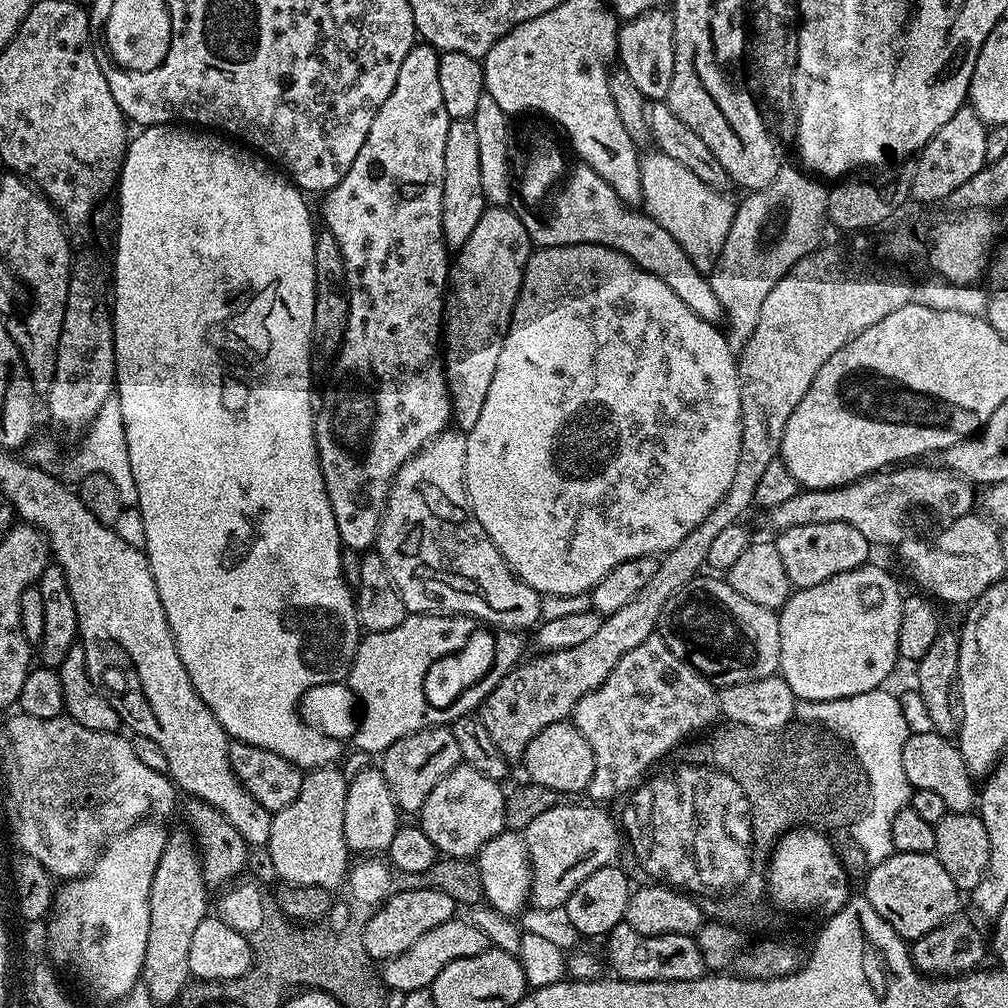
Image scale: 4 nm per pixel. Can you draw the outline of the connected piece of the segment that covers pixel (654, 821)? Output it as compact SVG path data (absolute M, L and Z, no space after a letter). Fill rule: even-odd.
M673 763L661 772L655 772L627 797L622 832L627 843L628 840L632 843L631 855L646 868L647 873L653 875L656 882L663 882L688 894L712 892L715 888L728 894L739 888L754 871L752 818L742 788L737 786L734 778L706 766L680 768Z

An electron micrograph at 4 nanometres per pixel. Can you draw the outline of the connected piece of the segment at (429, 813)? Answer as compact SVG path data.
M462 762L434 790L420 807L418 826L434 842L437 853L448 858L472 858L499 832L505 831L504 803L506 792L501 781L486 778L471 765Z

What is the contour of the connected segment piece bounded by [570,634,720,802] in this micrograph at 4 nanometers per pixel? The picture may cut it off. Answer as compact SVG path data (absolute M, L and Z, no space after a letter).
M653 634L650 638L638 642L634 650L622 654L622 658L616 663L606 682L602 682L602 686L598 686L577 702L570 717L571 723L584 735L586 742L590 742L590 750L594 750L596 769L594 778L590 778L586 789L586 796L589 796L587 799L604 802L600 800L612 800L620 795L623 797L641 783L642 777L653 767L651 764L655 760L662 759L668 751L669 755L689 738L711 729L719 716L720 698L708 677L701 676L686 661L675 656L659 634Z

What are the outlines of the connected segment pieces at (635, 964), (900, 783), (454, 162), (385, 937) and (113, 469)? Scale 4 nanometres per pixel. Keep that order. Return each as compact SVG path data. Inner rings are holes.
M622 922L618 926L614 926L608 932L606 937L606 943L608 943L608 960L606 956L606 964L613 968L615 975L621 980L633 980L634 982L690 982L691 980L697 980L706 975L706 969L704 967L704 959L702 958L702 950L698 946L695 935L687 936L686 934L658 934L657 936L647 936L646 934L638 934L638 930L634 930L634 926L630 926L626 922Z
M879 687L866 694L844 696L840 700L806 700L798 708L801 721L819 722L839 730L851 747L859 771L860 768L864 771L861 773L868 782L868 806L851 825L850 836L861 848L868 866L892 856L894 838L890 838L890 829L894 827L894 817L898 810L909 807L914 791L906 778L906 769L902 767L902 750L910 735L908 720L904 717L899 698L884 691Z
M450 120L449 130L446 133L445 174L442 176L442 234L449 249L459 250L466 242L466 238L470 238L474 226L478 226L482 218L485 207L482 173L478 159L478 137L474 131L474 122L472 120Z
M407 887L384 901L372 913L370 922L366 922L362 937L362 951L369 960L383 962L392 960L398 954L410 950L426 930L434 930L434 926L442 926L442 922L453 919L457 915L458 905L450 894L442 894L437 888Z
M113 396L103 404L102 409L88 425L81 437L82 442L66 466L66 474L74 482L90 474L106 474L120 492L125 508L118 514L118 522L114 525L116 533L122 542L130 542L130 546L143 549L146 542L146 526L142 526L142 514L135 507L137 502L137 487L134 474L130 467L129 447L126 446L125 423L122 421L122 408L119 397Z

